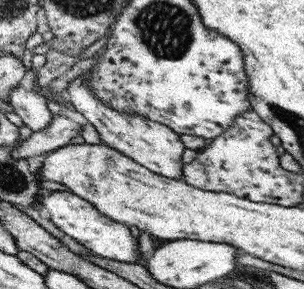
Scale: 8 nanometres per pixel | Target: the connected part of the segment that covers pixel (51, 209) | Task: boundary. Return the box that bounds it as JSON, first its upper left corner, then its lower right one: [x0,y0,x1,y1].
[38,191,142,263]

